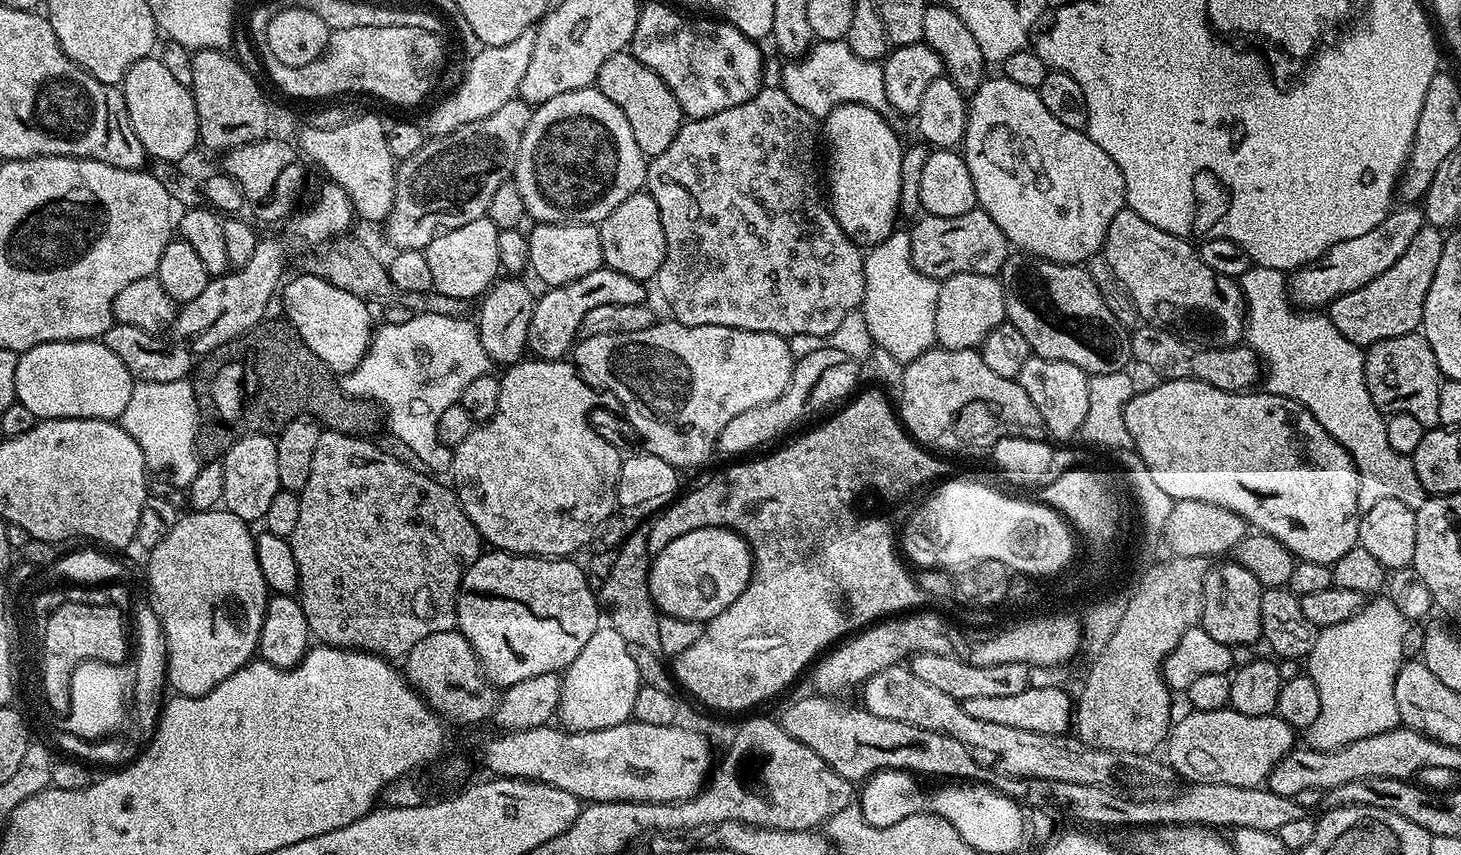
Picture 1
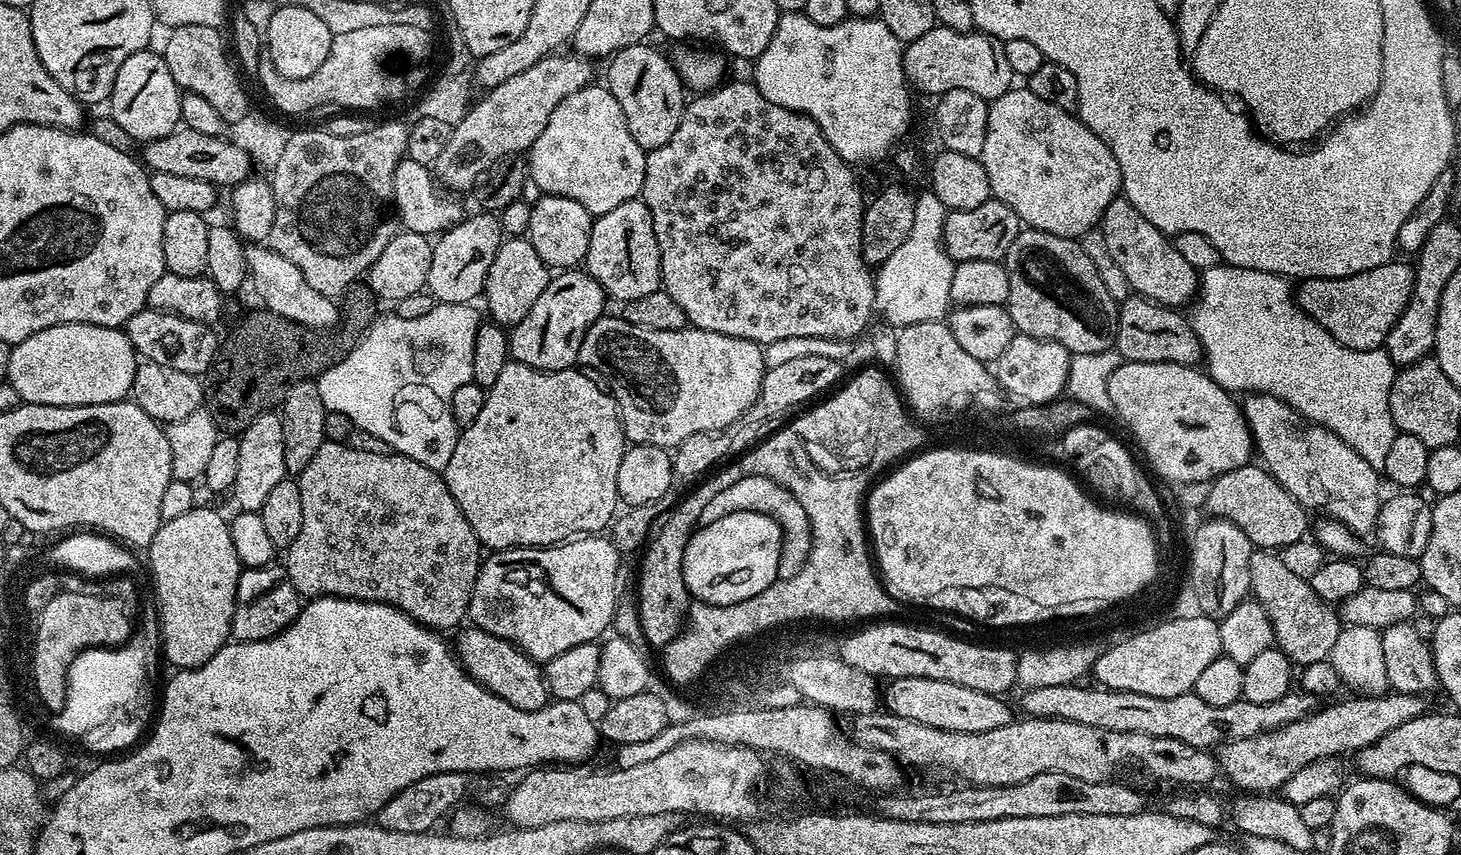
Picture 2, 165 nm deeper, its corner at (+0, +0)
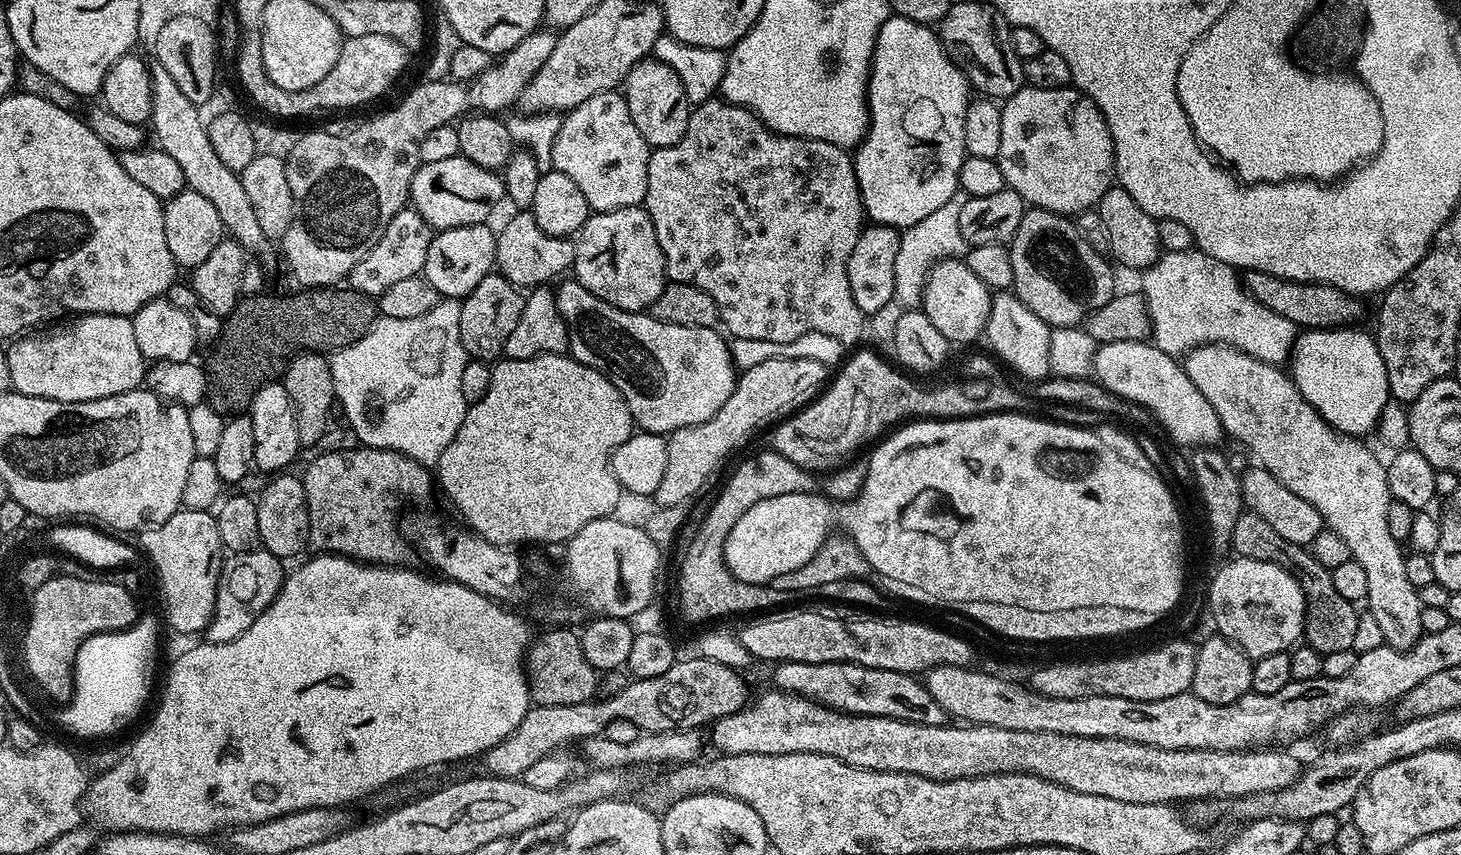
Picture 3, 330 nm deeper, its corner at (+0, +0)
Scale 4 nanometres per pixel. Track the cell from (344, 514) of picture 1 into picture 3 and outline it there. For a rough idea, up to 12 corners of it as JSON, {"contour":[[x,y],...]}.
{"contour":[[389,448],[316,456],[302,472],[320,554],[400,566],[425,465]]}

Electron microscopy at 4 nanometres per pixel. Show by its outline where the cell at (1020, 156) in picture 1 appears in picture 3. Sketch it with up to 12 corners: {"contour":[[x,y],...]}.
{"contour":[[1075,86],[1003,101],[996,163],[1025,205],[1075,218],[1116,180]]}

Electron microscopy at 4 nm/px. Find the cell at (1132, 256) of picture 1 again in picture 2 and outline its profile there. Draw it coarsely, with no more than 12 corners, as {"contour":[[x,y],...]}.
{"contour":[[1129,200],[1098,231],[1135,295],[1179,309],[1196,268]]}

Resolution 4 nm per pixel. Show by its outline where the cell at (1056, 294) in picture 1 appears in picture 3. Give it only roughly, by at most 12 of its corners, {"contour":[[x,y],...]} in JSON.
{"contour":[[1029,207],[1010,241],[1012,288],[1051,329],[1117,291],[1069,217]]}

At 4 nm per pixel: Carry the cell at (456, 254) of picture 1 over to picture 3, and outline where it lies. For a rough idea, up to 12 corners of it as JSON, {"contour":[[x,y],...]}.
{"contour":[[487,223],[437,231],[422,275],[463,298],[496,268]]}

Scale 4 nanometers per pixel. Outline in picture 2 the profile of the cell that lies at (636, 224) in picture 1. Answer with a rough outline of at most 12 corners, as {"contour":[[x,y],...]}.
{"contour":[[643,199],[593,219],[583,267],[611,299],[662,288]]}

